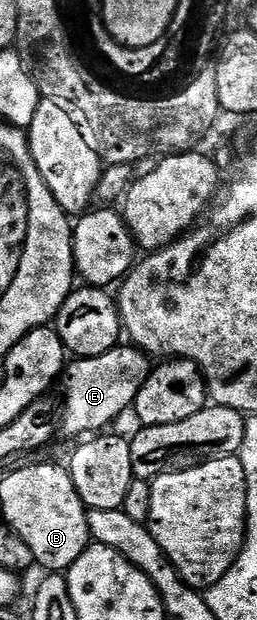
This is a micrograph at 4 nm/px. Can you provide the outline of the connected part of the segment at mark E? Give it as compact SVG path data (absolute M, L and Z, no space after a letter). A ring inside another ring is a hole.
M131 344L117 345L101 356L75 358L65 370L67 399L63 402L63 418L61 414L62 433L64 430L69 437L79 440L106 431L114 418L121 417L126 410L128 413L135 405L140 384L149 373L147 362L148 355Z

